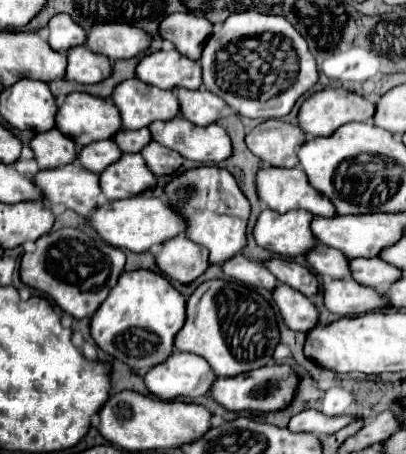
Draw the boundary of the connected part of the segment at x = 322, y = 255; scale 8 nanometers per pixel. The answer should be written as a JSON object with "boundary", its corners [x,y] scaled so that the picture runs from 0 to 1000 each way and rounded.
{"boundary":[[[783,535],[768,557],[754,562],[754,579],[768,597],[778,597],[793,610],[818,610],[818,615],[847,615],[862,606],[862,570],[808,540]]]}

